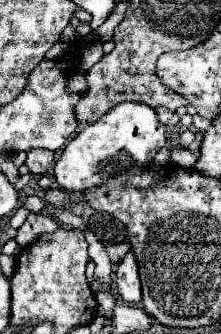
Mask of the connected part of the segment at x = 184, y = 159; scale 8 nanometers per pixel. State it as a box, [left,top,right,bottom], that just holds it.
[170,146,198,168]

